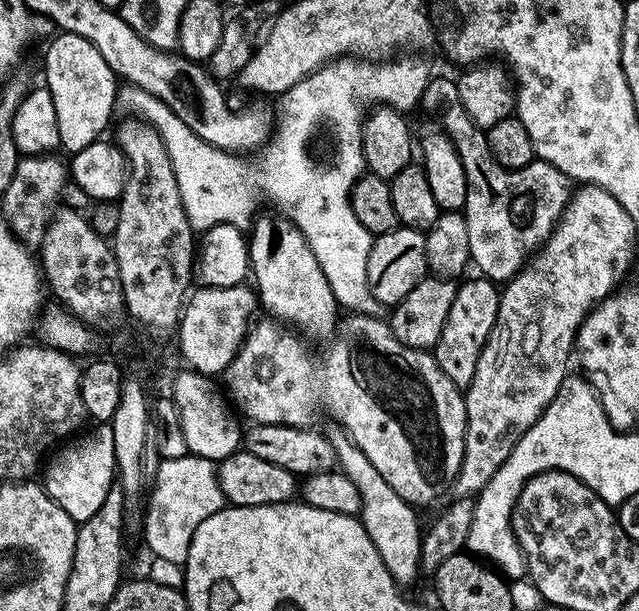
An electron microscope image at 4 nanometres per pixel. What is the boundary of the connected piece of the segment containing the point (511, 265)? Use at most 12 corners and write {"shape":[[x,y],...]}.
{"shape":[[450,76],[422,109],[468,180],[471,264],[506,283],[564,214],[574,182],[534,159],[507,169]]}

